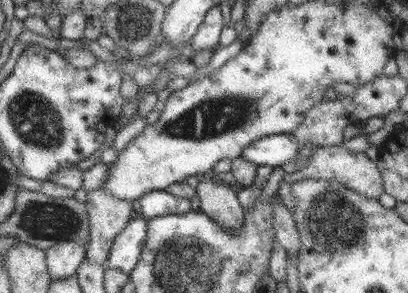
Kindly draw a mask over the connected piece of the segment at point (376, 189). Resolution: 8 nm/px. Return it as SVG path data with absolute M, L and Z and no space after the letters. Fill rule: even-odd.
M344 143L338 146L314 146L312 149L312 159L306 163L302 169L292 173L283 173L284 185L286 187L301 182L301 180L325 178L335 180L340 184L345 184L348 188L355 190L358 194L366 198L378 198L385 192L384 181L381 177L377 162L372 161L365 153L364 149L354 152Z

